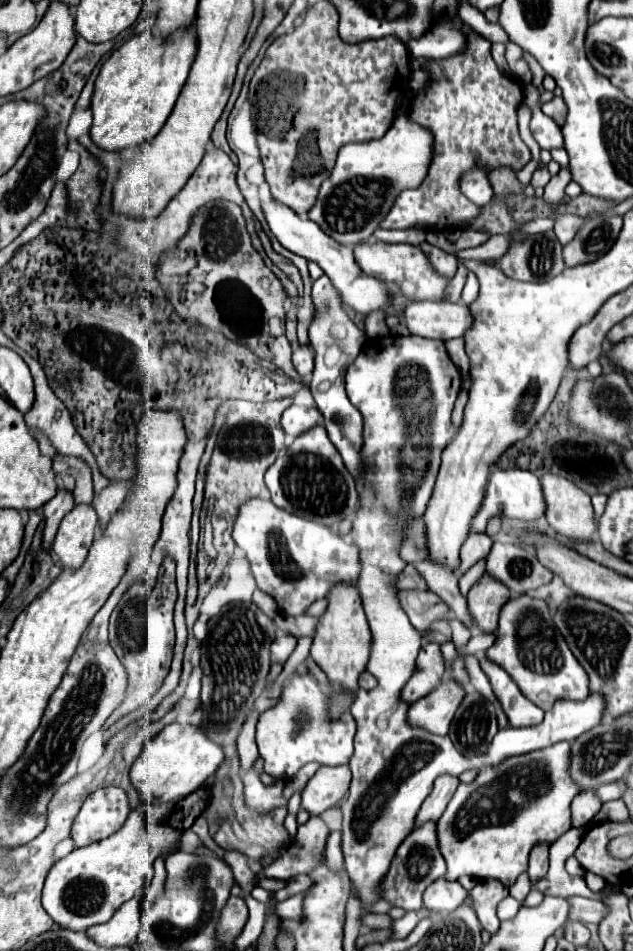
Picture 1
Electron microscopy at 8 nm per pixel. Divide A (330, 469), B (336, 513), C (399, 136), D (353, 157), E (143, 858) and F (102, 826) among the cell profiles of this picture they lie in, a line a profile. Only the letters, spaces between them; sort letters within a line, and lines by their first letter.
A B
C D
E
F

